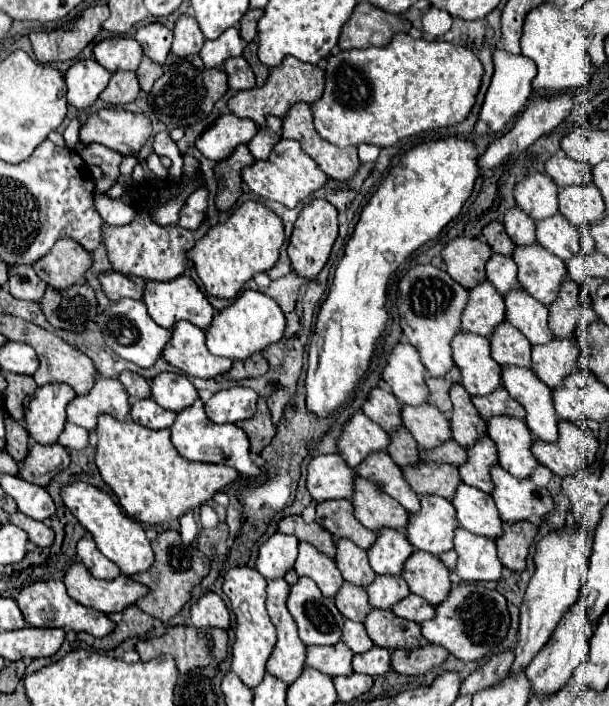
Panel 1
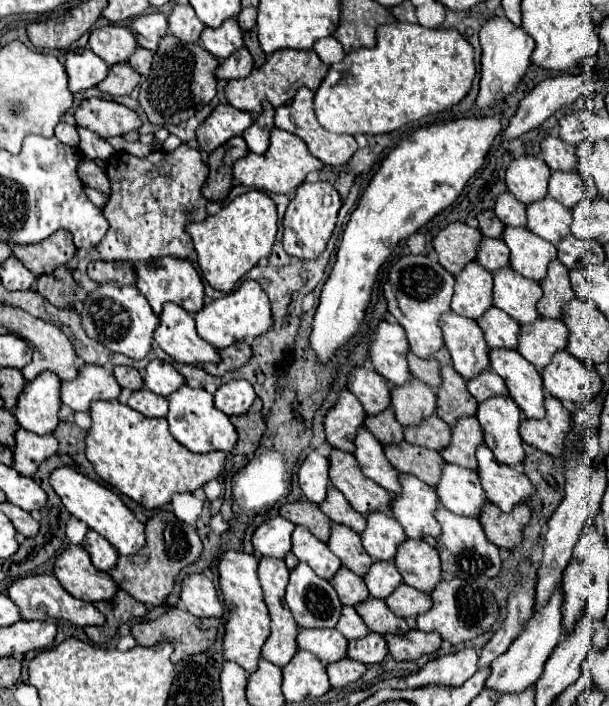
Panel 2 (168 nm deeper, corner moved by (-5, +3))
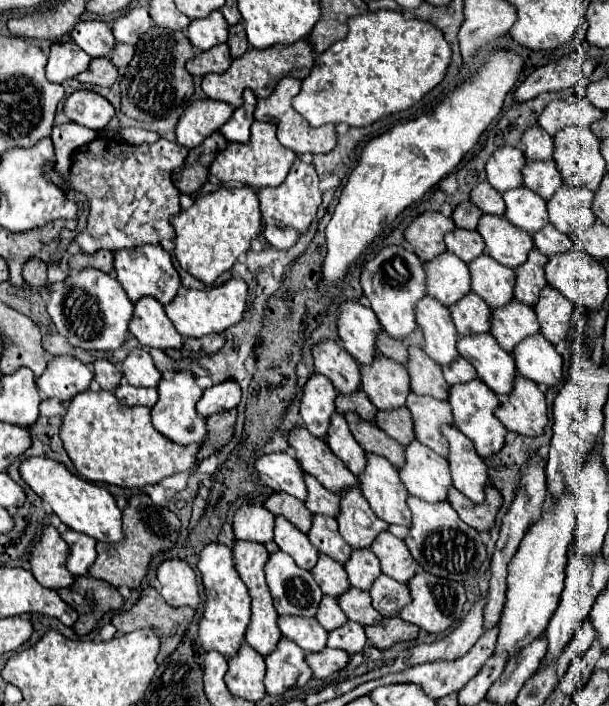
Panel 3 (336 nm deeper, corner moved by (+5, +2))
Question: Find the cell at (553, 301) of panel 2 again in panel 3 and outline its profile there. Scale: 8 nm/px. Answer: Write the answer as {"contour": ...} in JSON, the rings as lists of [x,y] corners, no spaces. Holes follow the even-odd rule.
{"contour":[[[530,250],[526,264],[518,266],[516,272],[516,282],[514,282],[514,298],[520,300],[522,304],[534,306],[538,300],[538,294],[542,286],[546,286],[546,276],[544,276],[544,264],[548,258],[538,250]]]}

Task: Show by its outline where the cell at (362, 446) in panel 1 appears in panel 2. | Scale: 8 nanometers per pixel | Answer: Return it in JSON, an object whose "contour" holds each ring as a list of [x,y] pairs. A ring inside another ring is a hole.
{"contour":[[[342,391],[338,403],[328,411],[324,419],[324,431],[328,443],[340,451],[354,453],[356,449],[354,437],[358,429],[364,427],[366,417],[368,415],[362,409],[360,401],[350,391]]]}

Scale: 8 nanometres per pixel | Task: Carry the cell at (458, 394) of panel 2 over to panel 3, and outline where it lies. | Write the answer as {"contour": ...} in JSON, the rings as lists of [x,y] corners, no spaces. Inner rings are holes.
{"contour":[[[418,346],[408,348],[408,374],[410,374],[410,388],[414,394],[432,396],[438,400],[448,398],[448,382],[442,376],[442,368]]]}

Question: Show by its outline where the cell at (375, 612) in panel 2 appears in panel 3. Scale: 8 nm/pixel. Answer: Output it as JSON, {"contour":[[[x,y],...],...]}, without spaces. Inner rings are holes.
{"contour":[[[350,586],[350,590],[346,590],[346,594],[338,596],[338,606],[342,608],[342,612],[346,614],[348,620],[358,622],[362,626],[378,624],[382,620],[382,616],[372,608],[370,594],[366,590],[358,590],[354,586]]]}

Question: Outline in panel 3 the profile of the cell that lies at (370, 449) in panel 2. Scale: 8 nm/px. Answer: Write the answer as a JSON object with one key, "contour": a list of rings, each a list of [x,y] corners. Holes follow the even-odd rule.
{"contour":[[[332,414],[328,434],[326,434],[326,442],[328,442],[330,450],[344,462],[344,466],[354,476],[358,476],[362,472],[362,468],[366,466],[366,458],[364,458],[366,452],[354,440],[354,436],[348,430],[348,424],[346,424],[342,414]]]}

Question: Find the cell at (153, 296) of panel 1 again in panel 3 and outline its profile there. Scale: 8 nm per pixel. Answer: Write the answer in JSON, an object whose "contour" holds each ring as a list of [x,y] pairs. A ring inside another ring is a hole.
{"contour":[[[146,244],[134,250],[118,250],[114,254],[114,276],[122,284],[124,292],[132,302],[142,296],[154,296],[162,306],[166,306],[180,288],[180,276],[172,266],[170,254],[160,244]]]}

